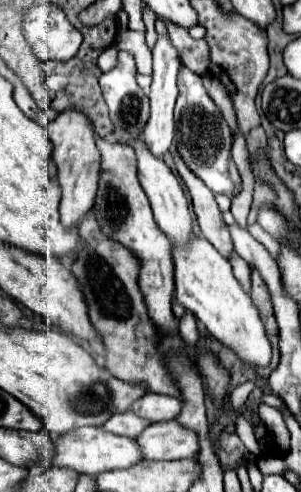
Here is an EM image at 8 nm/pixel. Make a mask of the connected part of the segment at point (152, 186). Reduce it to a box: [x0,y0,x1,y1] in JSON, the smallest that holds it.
[132,139,192,245]

